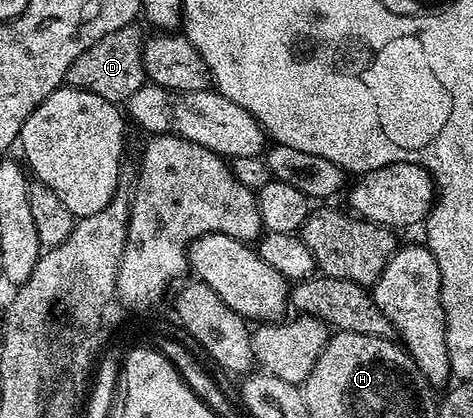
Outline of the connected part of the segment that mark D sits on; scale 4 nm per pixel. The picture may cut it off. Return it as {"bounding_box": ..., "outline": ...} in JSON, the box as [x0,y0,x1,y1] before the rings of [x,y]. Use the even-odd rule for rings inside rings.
{"bounding_box":[67,24,146,104],"outline":[[[133,24],[126,28],[118,28],[118,32],[110,32],[110,36],[102,36],[98,44],[86,48],[74,64],[68,69],[67,85],[77,86],[79,90],[94,92],[94,96],[102,96],[102,100],[110,100],[117,104],[127,103],[138,88],[146,85],[144,72],[144,44],[146,34]]]}

